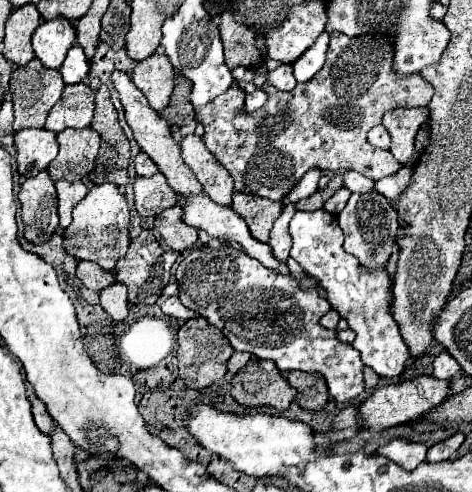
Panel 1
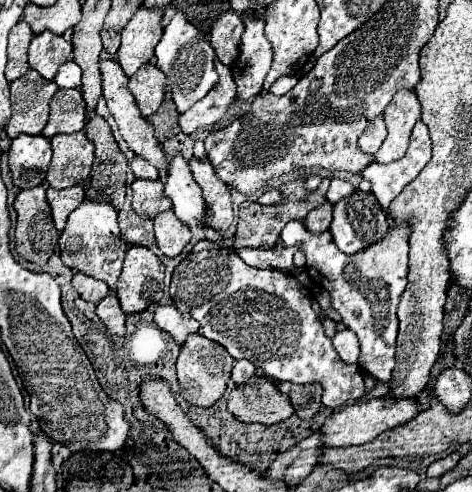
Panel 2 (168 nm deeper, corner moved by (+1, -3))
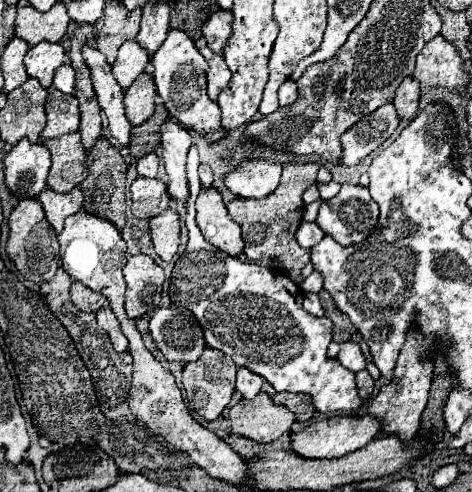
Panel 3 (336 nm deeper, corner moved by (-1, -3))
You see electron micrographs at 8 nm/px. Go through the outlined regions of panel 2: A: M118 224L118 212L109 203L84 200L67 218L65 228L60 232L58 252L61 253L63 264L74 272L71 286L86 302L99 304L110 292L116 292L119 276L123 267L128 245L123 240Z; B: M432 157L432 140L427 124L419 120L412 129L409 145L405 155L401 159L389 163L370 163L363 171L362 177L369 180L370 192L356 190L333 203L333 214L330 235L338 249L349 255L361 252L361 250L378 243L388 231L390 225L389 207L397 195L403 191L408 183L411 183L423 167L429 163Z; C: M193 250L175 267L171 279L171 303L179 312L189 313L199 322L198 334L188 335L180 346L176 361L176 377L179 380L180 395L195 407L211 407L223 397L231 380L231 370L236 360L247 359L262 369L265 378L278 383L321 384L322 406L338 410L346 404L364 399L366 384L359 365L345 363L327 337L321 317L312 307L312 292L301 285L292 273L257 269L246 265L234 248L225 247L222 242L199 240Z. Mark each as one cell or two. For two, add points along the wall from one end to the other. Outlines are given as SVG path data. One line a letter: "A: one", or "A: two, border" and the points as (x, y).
A: two, border (74, 272), (78, 271), (102, 281), (110, 291)
B: two, border (370, 192), (379, 205), (388, 219)
C: two, border (198, 334), (200, 333), (220, 344), (235, 360)

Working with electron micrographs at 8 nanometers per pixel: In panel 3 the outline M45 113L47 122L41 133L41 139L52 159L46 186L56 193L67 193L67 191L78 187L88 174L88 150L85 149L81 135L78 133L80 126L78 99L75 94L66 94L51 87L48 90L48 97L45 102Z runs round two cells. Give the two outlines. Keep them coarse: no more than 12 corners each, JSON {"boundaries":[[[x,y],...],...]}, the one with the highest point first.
{"boundaries":[[[51,87],[42,140],[78,132],[75,94]],[[80,133],[42,140],[52,159],[46,186],[78,187],[88,174]]]}

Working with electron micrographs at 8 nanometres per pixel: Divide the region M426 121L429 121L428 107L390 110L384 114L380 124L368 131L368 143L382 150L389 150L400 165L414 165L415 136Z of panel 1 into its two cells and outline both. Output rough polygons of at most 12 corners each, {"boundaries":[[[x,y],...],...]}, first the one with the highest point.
{"boundaries":[[[428,107],[384,114],[389,151],[400,165],[414,165],[415,136],[429,121]],[[381,123],[368,131],[371,146],[389,150],[391,136]]]}

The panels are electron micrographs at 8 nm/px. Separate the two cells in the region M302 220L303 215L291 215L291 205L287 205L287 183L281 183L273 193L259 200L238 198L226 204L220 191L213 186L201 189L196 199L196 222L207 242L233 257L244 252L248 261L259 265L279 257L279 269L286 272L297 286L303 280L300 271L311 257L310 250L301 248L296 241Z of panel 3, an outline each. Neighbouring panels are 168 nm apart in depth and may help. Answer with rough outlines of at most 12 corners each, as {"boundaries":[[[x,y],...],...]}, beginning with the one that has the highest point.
{"boundaries":[[[287,183],[259,200],[226,204],[239,224],[248,261],[302,283],[310,261],[296,232]],[[215,187],[200,190],[203,238],[233,257],[244,252],[241,227]]]}

